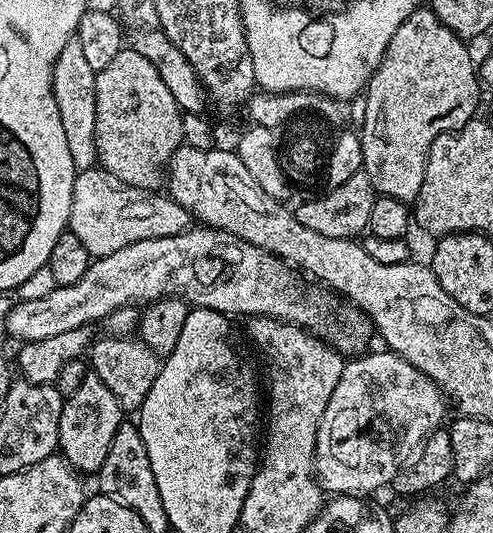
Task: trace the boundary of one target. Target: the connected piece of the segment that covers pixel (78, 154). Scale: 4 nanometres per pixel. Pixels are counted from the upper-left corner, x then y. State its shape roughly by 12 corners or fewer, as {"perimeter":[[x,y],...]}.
{"perimeter":[[78,38],[53,66],[76,169],[94,168],[97,98]]}

